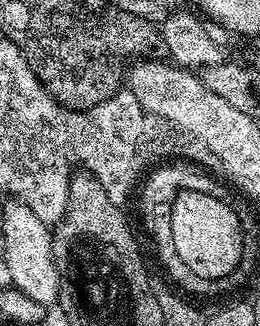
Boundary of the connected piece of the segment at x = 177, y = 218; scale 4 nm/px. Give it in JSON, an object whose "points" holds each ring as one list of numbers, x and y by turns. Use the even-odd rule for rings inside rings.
{"points":[[189,190,179,193,171,207,173,242,185,267,204,279,219,280,229,275,237,267,243,251,243,231,233,205]]}

